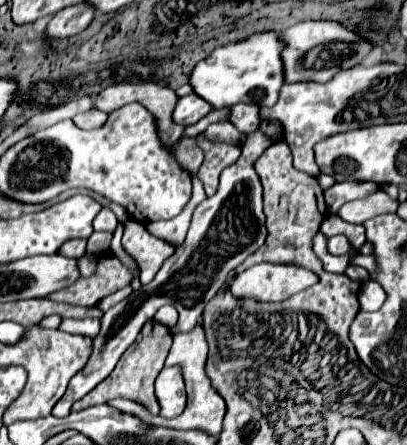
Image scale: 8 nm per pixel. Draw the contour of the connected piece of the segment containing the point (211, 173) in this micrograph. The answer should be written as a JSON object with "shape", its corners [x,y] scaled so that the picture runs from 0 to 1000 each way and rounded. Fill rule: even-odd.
{"shape":[[[491,319],[506,355],[486,382],[486,400],[496,404],[511,443],[526,438],[536,422],[538,398],[550,378],[565,373],[592,346],[590,328],[555,328],[555,324],[511,324]]]}

